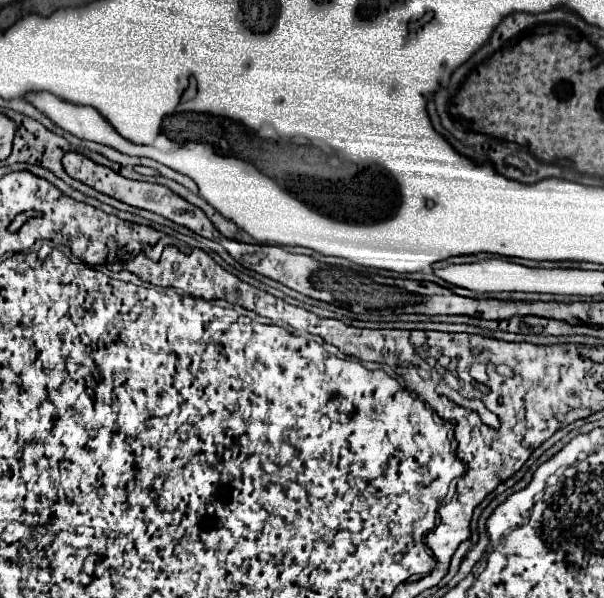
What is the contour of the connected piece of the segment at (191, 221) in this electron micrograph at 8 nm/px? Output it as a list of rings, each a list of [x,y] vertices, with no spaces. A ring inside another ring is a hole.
[[[106,167],[106,171],[94,171],[94,175],[82,175],[82,181],[86,185],[94,187],[96,191],[106,193],[106,195],[118,199],[118,201],[124,201],[124,203],[134,205],[134,207],[140,207],[140,209],[148,209],[148,211],[158,213],[158,215],[162,215],[162,217],[166,217],[166,219],[170,219],[170,221],[174,221],[178,225],[184,225],[184,227],[192,229],[194,233],[198,233],[202,237],[208,237],[208,239],[214,239],[214,241],[218,241],[222,237],[220,231],[212,225],[212,221],[206,217],[206,213],[200,207],[188,203],[186,199],[182,199],[180,195],[176,195],[174,191],[170,191],[166,185],[132,181],[132,179],[126,179],[126,177],[118,175],[118,173],[114,173],[110,167]]]

